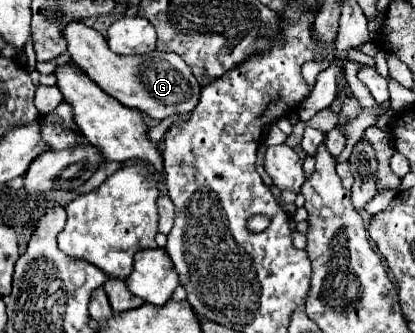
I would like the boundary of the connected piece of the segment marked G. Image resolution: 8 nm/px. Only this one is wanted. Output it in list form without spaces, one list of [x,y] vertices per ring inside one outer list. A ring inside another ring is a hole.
[[[70,20],[64,26],[64,40],[72,62],[80,66],[106,94],[120,100],[124,106],[138,108],[154,120],[164,120],[172,114],[188,114],[198,104],[200,84],[196,82],[190,68],[174,52],[152,50],[144,56],[118,56],[112,54],[106,38],[90,28],[84,20]]]

